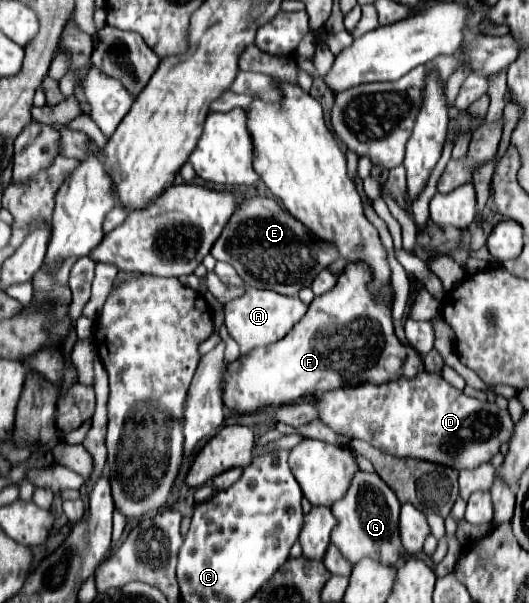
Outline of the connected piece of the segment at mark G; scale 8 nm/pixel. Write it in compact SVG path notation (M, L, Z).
M357 471L351 479L351 485L345 497L333 503L331 511L337 519L337 531L333 531L333 545L341 549L341 553L351 561L357 563L361 557L377 557L385 565L395 565L399 559L399 533L397 533L397 517L399 517L401 503L397 501L393 489L377 475L369 471Z

